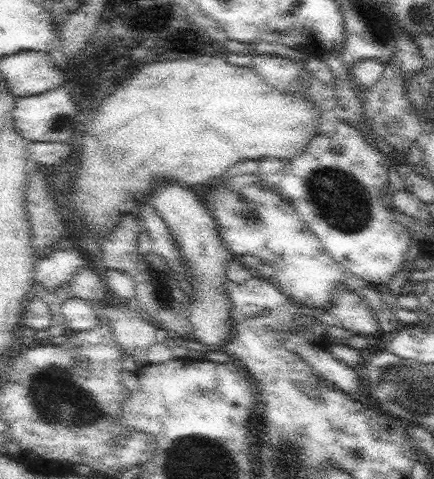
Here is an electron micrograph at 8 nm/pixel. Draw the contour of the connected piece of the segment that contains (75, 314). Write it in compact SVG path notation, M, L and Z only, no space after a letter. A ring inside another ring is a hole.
M77 296L63 302L61 310L61 316L64 316L69 330L75 332L93 330L93 327L97 327L102 320L102 317L97 315L95 307Z

